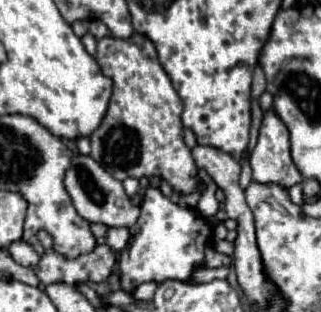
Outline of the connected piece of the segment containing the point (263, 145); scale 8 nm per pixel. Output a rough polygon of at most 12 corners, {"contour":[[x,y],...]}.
{"contour":[[273,109],[251,151],[253,179],[291,187],[301,173]]}

